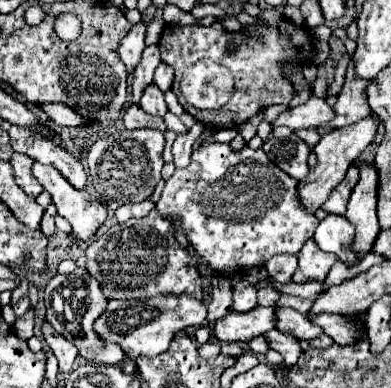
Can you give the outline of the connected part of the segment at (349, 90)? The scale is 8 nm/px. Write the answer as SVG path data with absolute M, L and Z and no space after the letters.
M348 65L342 93L338 95L338 101L336 101L336 105L334 105L336 119L328 121L328 123L324 125L324 129L328 129L328 131L340 129L340 127L344 127L344 125L350 125L350 123L360 121L360 119L364 119L364 117L370 115L368 97L364 95L364 87L366 87L366 85L368 85L368 81L358 79L354 67Z

